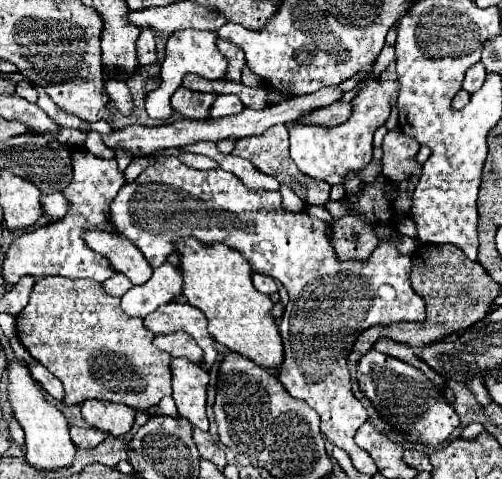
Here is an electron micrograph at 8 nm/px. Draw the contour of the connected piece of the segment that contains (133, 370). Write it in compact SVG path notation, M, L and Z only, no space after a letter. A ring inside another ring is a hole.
M46 276L38 280L30 292L30 302L16 316L18 338L34 360L44 364L64 384L64 406L82 404L96 398L114 404L126 404L138 412L148 412L164 396L172 394L172 356L154 348L154 334L146 330L140 318L122 312L120 298L104 292L102 284L92 280L70 280L64 276Z

